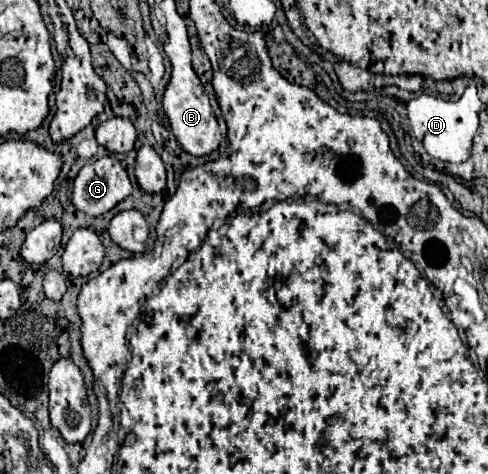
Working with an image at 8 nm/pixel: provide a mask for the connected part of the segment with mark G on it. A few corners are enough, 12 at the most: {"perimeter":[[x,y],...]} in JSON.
{"perimeter":[[114,156],[88,162],[72,202],[100,216],[132,194]]}

